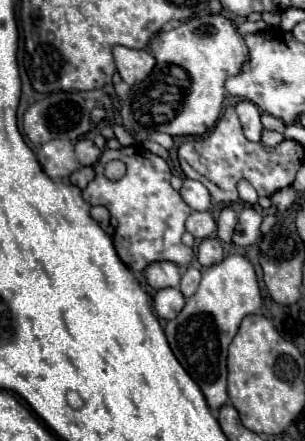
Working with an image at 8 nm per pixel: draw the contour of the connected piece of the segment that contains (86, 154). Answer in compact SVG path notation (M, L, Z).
M88 138L84 140L78 140L76 142L76 158L82 166L94 166L100 158L100 150L96 148L96 144Z

